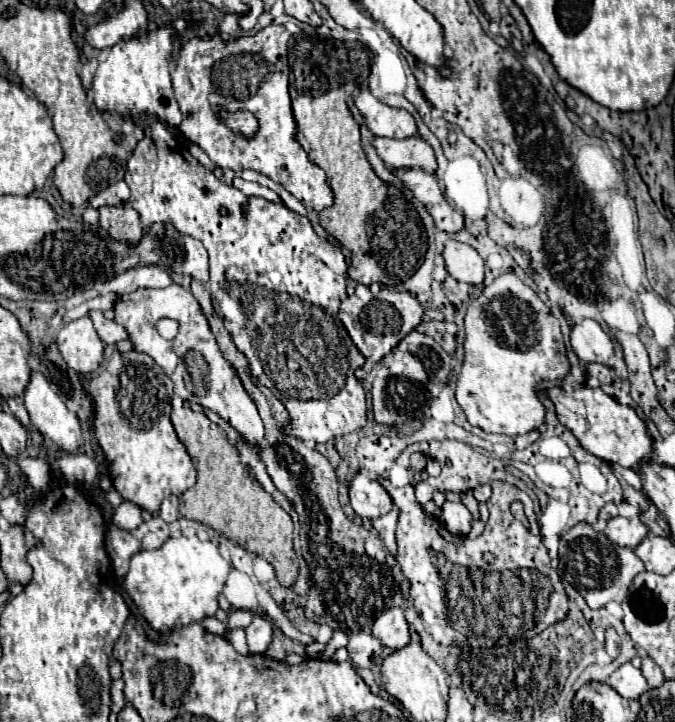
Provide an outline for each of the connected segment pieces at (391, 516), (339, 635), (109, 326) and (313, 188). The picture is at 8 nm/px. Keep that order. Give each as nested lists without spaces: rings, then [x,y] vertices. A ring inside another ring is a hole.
[[[391,509],[387,515],[373,521],[373,527],[379,531],[379,537],[383,539],[389,553],[395,555],[397,541],[395,541],[395,525],[397,525],[397,509]]]
[[[335,631],[335,633],[333,633],[333,639],[327,643],[327,649],[321,653],[323,659],[331,659],[331,655],[335,653],[335,649],[345,647],[347,641],[349,641],[349,637],[347,637],[343,631]]]
[[[91,311],[89,317],[93,319],[95,329],[97,329],[97,333],[99,333],[99,337],[101,337],[103,343],[111,345],[111,343],[119,343],[123,339],[129,339],[129,333],[119,323],[105,319],[101,311]]]
[[[267,25],[255,35],[239,39],[231,39],[223,33],[209,39],[185,39],[173,69],[175,99],[183,113],[179,129],[189,141],[199,145],[215,165],[233,171],[259,171],[281,183],[305,207],[319,213],[333,205],[333,191],[325,179],[325,171],[309,159],[307,151],[295,139],[297,123],[287,89],[287,41],[289,31],[283,25]],[[249,87],[257,87],[257,91],[249,95]],[[237,111],[255,115],[259,121],[259,133],[255,133],[255,137],[239,137],[239,133],[231,133],[225,121],[221,121],[221,113]]]

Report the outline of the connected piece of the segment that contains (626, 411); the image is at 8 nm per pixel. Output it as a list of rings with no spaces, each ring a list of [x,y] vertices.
[[[553,387],[549,399],[557,407],[557,419],[575,433],[587,453],[607,461],[637,469],[641,463],[653,459],[653,439],[647,433],[647,423],[629,405],[619,405],[601,389],[591,387]]]

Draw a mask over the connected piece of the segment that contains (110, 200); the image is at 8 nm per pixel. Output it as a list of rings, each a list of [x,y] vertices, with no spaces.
[[[117,181],[115,185],[107,187],[103,193],[97,193],[89,201],[89,205],[99,209],[103,205],[123,205],[123,203],[127,203],[127,199],[129,199],[129,187],[127,187],[127,183],[125,181]]]

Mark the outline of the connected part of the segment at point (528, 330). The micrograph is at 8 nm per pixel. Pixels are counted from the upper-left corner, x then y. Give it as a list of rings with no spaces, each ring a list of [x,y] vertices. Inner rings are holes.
[[[505,273],[487,285],[481,297],[471,303],[465,315],[465,329],[465,361],[457,381],[457,401],[469,423],[481,427],[483,431],[503,435],[523,435],[527,431],[539,429],[545,421],[545,405],[537,395],[539,385],[543,381],[563,379],[569,373],[563,333],[551,309],[517,275]]]

